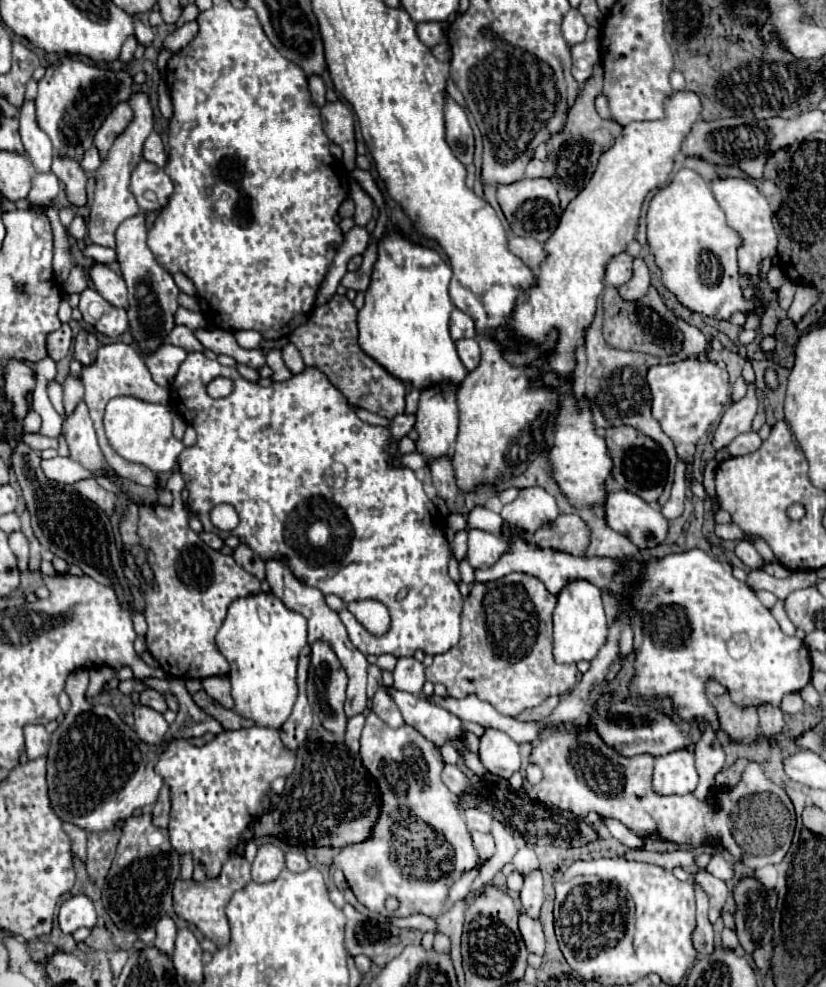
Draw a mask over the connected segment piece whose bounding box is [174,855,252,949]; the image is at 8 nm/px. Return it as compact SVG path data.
M232 857L228 863L224 863L222 867L222 873L220 877L216 879L208 879L204 883L194 883L192 879L190 881L182 881L178 879L176 885L174 885L174 911L180 919L196 925L202 935L206 939L210 939L218 949L228 945L230 941L230 929L228 929L228 919L226 919L226 905L230 901L230 897L242 889L250 879L250 863L244 859L244 857Z

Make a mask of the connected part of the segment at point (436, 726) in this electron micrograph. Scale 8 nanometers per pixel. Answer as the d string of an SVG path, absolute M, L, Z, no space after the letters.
M394 687L388 689L390 697L398 705L404 721L430 739L434 745L444 745L450 737L462 737L462 723L456 715L448 713L448 709L430 703L422 695L404 693Z

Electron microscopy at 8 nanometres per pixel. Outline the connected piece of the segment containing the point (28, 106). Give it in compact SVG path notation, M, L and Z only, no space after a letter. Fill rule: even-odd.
M24 101L20 107L20 135L24 143L24 155L30 159L36 173L48 173L56 153L48 141L48 135L36 125L34 101Z

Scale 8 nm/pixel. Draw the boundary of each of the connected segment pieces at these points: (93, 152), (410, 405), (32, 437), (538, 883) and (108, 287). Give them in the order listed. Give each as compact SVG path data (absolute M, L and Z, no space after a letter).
M92 147L92 149L88 149L88 153L84 155L84 161L80 163L82 165L82 169L84 171L96 171L98 167L100 167L100 153L98 153L98 149L96 147Z
M408 383L408 385L406 385L406 413L408 413L408 415L416 413L418 397L420 397L420 391Z
M28 433L19 439L19 441L27 444L36 451L43 451L48 448L57 449L58 441L53 439L43 439L43 435L39 433Z
M532 871L524 879L524 887L520 891L520 899L522 899L522 911L530 919L538 919L540 917L540 907L542 907L542 901L544 901L542 873L540 871Z
M94 263L90 267L90 279L94 283L94 289L112 305L116 307L128 307L126 299L126 285L120 275L110 271L110 267L102 263Z

